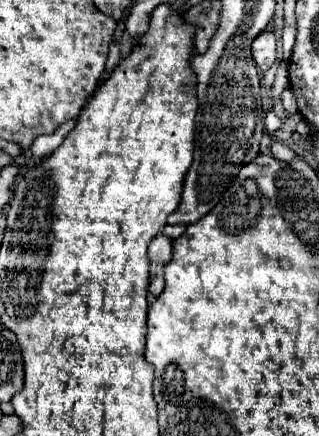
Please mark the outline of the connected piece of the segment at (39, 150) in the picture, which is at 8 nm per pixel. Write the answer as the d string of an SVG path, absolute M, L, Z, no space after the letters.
M76 119L60 125L60 127L56 129L56 133L52 133L52 135L40 135L38 139L34 139L34 143L32 143L32 147L30 147L32 157L44 157L44 155L52 153L52 151L62 143L64 135L68 135L68 131L74 127L74 123L76 123Z

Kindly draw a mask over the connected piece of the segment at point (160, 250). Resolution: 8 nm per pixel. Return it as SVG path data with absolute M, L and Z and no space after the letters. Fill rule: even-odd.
M158 233L148 248L148 257L150 260L150 295L158 297L162 287L164 287L164 279L162 279L162 267L168 259L172 258L172 241Z

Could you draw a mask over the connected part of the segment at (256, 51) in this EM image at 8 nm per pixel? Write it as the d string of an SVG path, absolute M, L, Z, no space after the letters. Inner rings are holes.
M262 31L252 43L252 57L260 71L268 71L276 59L276 37L272 31Z

